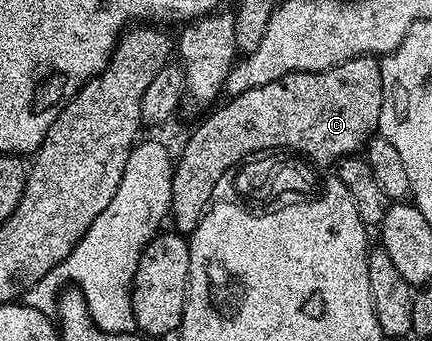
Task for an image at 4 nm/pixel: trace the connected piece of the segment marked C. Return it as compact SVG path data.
M361 55L327 71L289 71L276 81L268 81L268 85L248 89L225 101L223 107L215 106L215 111L187 137L182 156L177 156L174 164L169 218L173 230L179 235L189 236L196 225L200 225L215 198L214 186L225 177L226 171L233 172L243 161L259 153L297 153L307 160L315 159L318 163L330 165L348 155L359 154L378 131L382 108L382 64L375 56Z

